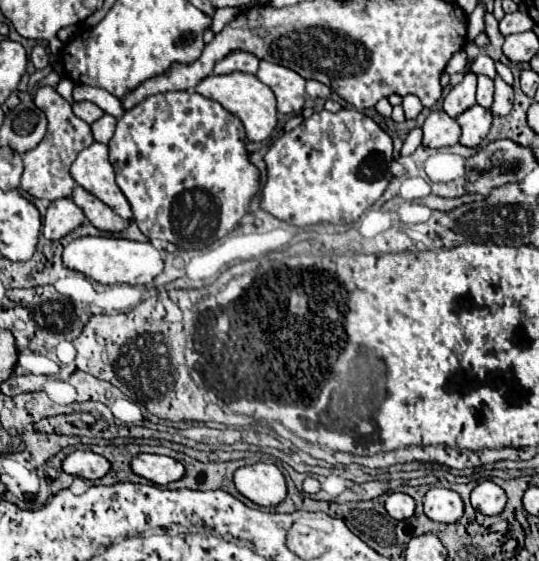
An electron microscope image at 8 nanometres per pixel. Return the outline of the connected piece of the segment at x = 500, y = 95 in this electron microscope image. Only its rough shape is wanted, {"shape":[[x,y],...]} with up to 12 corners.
{"shape":[[497,75],[493,115],[507,115],[513,107],[513,89]]}

